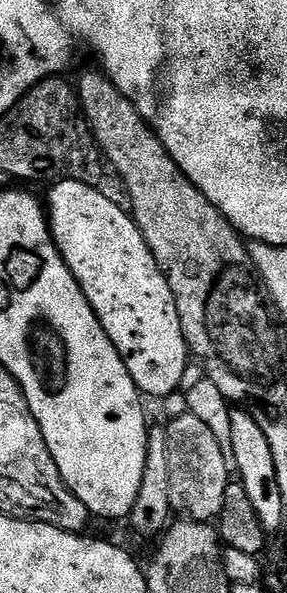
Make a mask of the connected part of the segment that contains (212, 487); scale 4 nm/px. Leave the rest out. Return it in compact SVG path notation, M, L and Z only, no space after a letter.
M192 414L176 417L165 424L168 437L168 473L170 474L170 506L179 516L190 521L210 523L222 513L224 493L232 481L228 451L216 441L212 429Z

